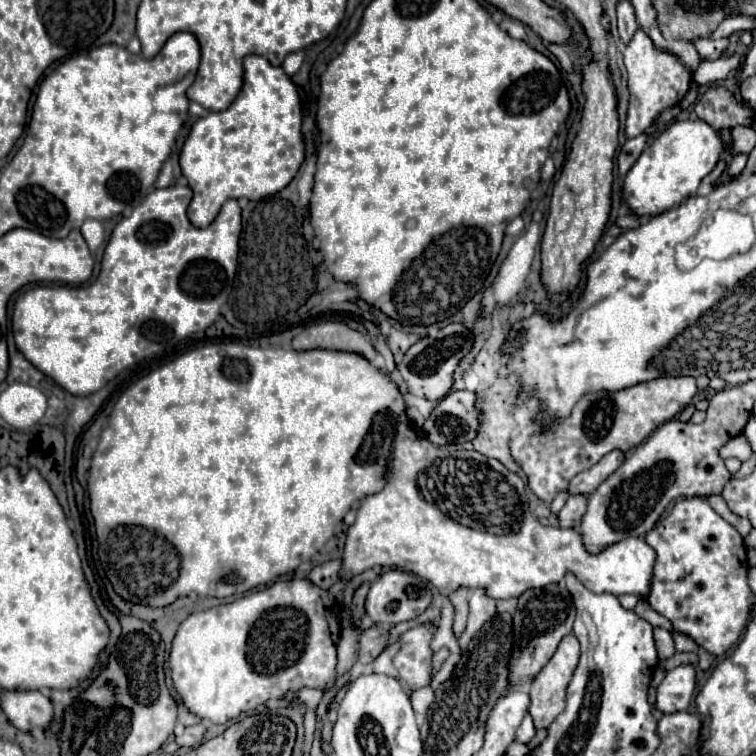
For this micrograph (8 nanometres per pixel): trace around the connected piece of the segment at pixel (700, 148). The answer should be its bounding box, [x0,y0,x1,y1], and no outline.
[623,118,725,216]

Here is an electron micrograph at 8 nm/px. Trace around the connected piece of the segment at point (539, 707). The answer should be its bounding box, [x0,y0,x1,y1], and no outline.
[529,634,579,728]

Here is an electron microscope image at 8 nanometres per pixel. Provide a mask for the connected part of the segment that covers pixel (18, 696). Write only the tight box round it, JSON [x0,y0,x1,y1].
[1,692,53,732]

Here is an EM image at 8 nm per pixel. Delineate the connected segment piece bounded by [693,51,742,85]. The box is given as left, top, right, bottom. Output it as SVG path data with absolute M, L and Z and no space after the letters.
M736 51L731 59L719 58L715 61L702 61L693 75L698 85L710 85L727 78L730 71L741 64L742 53Z

